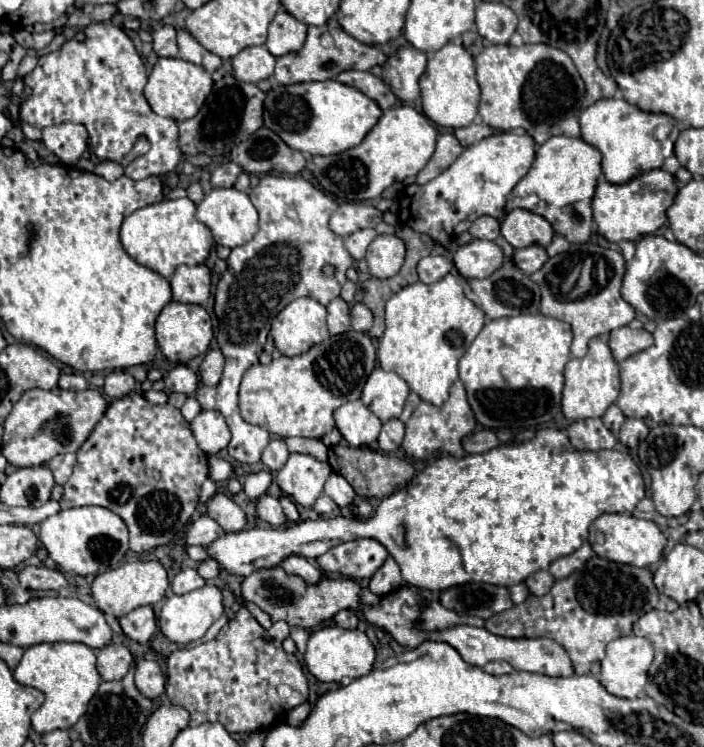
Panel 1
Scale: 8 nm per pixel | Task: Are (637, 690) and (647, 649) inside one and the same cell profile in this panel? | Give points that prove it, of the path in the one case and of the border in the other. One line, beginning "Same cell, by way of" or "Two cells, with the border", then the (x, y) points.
Same cell, by way of (633, 677)

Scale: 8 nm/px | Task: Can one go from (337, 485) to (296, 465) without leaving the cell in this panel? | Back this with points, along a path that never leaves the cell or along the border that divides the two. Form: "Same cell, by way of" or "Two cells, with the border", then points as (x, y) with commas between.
Two cells, with the border (324, 493), (325, 482), (327, 481), (327, 478), (329, 478), (329, 476), (332, 474), (332, 472)

